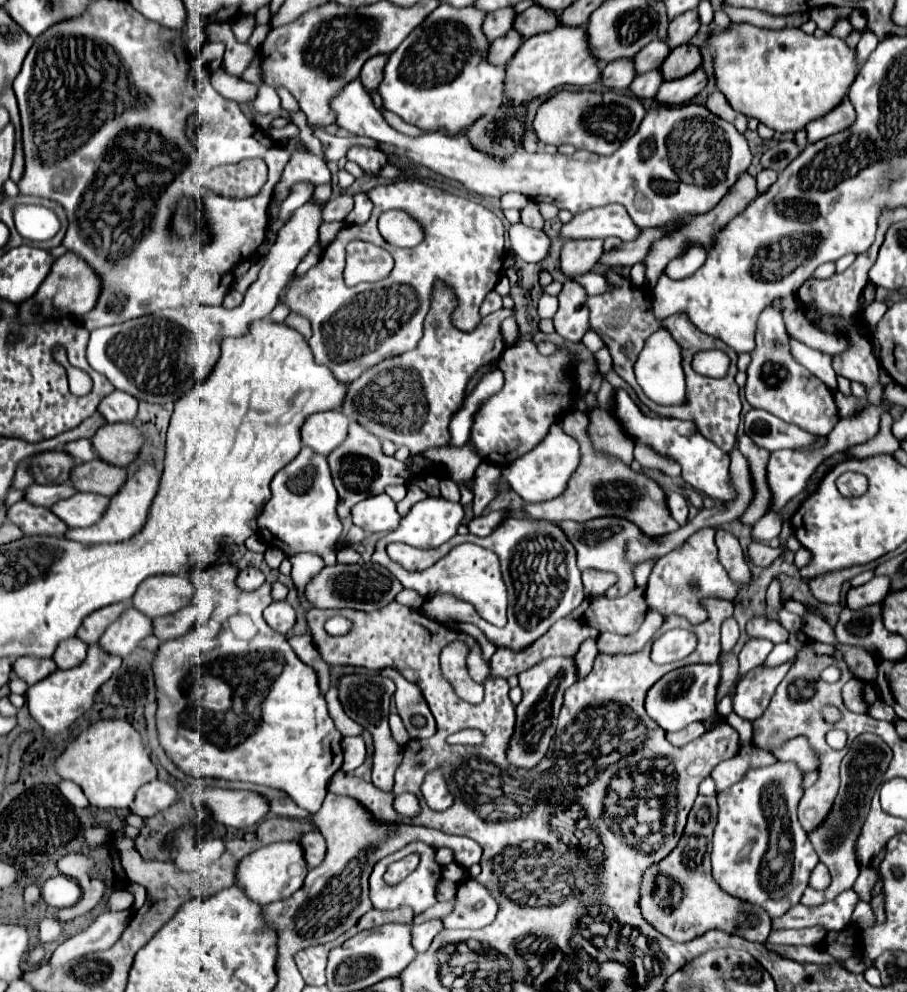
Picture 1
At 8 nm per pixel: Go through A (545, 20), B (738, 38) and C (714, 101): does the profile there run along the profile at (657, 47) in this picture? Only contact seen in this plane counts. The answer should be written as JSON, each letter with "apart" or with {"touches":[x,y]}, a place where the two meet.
{"A":"apart","B":"apart","C":"apart"}

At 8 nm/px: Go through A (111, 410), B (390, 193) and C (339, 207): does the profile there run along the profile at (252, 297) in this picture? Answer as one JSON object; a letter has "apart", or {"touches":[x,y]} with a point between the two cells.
{"A":{"touches":[128,394]},"B":{"touches":[284,287]},"C":{"touches":[321,213]}}

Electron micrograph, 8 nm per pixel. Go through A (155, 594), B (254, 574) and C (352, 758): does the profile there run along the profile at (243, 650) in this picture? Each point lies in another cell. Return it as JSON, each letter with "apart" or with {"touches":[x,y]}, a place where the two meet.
{"A":{"touches":[191,579]},"B":{"touches":[245,590]},"C":{"touches":[342,752]}}

